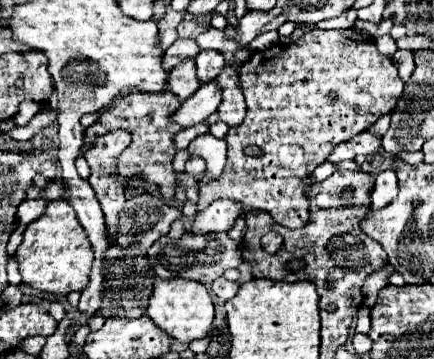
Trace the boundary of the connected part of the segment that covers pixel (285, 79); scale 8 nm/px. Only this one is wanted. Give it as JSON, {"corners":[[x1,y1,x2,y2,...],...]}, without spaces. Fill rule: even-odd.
{"corners":[[314,28,294,44,276,44,264,52,254,52,252,58,240,68,240,84,246,98,246,118,240,126,230,128,224,136,224,142,228,144,228,160,220,178,210,178,208,174,196,178,196,208,200,212,218,198,232,198,250,210,268,212,278,224,286,228,300,228,308,222,306,188,312,184,312,172,326,162,332,148,368,130,382,114,392,112,400,100,400,94,404,94,404,82,400,80,392,58,382,56,376,50,374,40,356,32,354,28],[246,146,258,146,262,156,254,158,244,154]]}

